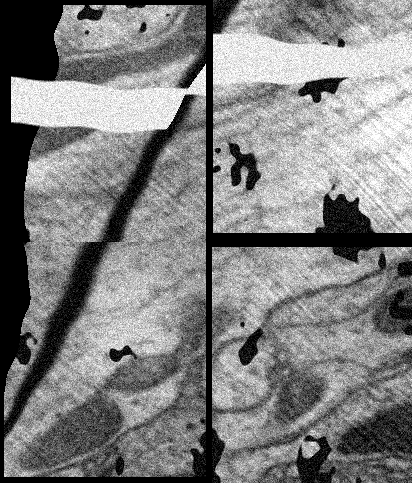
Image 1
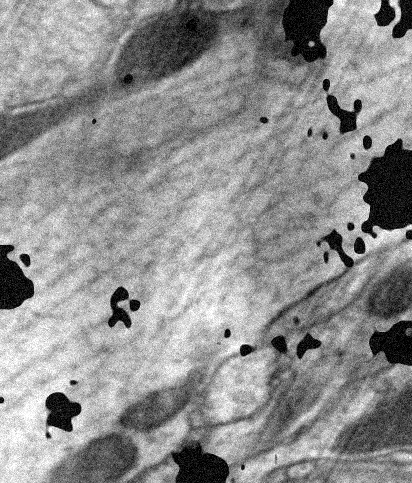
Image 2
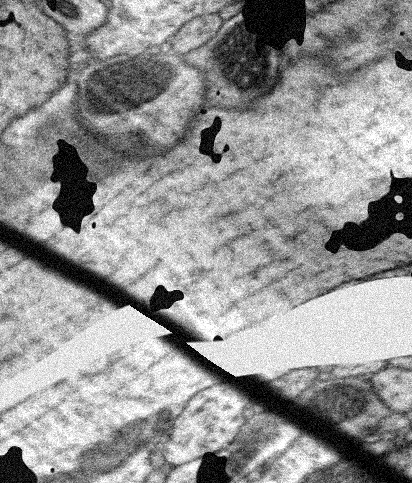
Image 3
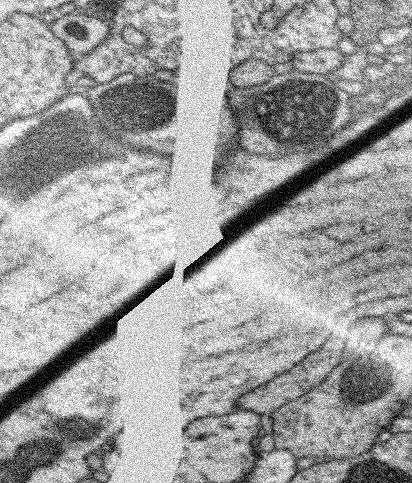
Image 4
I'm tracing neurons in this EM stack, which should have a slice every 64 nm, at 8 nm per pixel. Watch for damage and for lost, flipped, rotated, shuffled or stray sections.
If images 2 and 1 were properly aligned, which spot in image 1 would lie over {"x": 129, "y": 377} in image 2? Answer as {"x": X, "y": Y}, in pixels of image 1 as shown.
{"x": 115, "y": 341}

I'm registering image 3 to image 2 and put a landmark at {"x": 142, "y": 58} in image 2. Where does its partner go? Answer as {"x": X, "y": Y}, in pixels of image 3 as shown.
{"x": 106, "y": 94}

